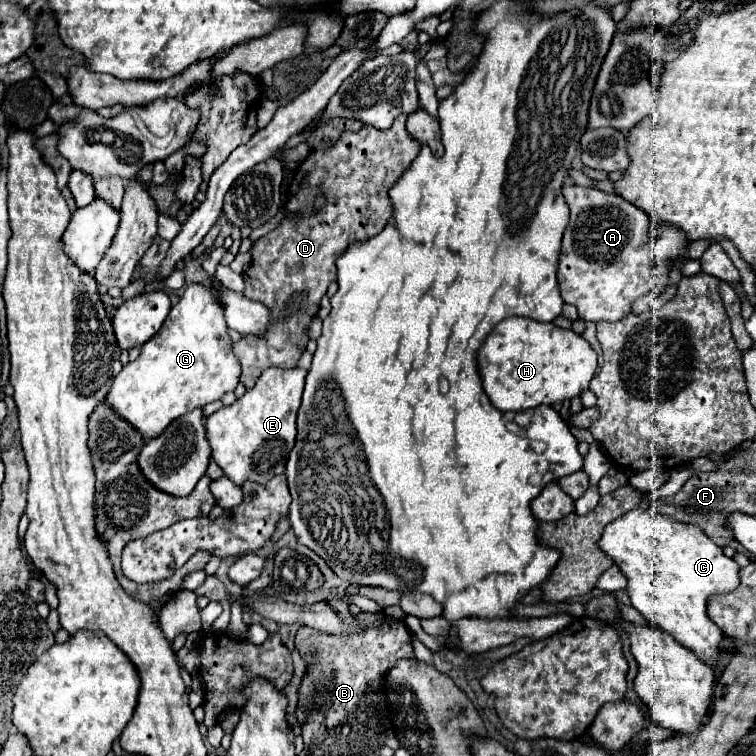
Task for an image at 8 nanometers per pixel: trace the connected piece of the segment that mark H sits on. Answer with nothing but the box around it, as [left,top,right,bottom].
[478,318,596,412]

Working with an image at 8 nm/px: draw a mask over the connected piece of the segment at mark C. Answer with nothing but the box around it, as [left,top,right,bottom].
[598,468,740,662]

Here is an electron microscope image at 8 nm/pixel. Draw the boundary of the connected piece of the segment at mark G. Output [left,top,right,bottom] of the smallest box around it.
[104,284,238,440]

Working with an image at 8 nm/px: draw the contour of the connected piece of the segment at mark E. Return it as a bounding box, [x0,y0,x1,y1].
[206,368,306,486]

